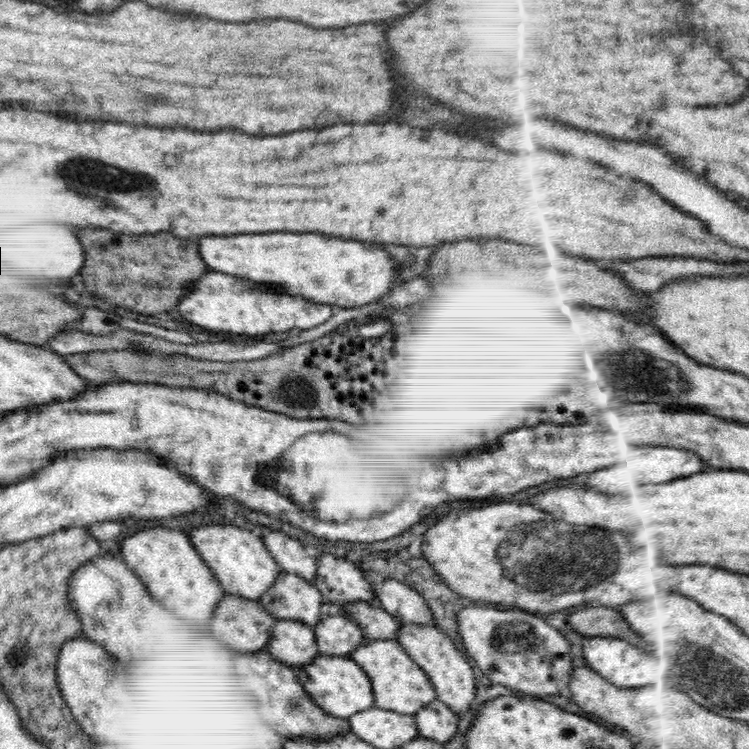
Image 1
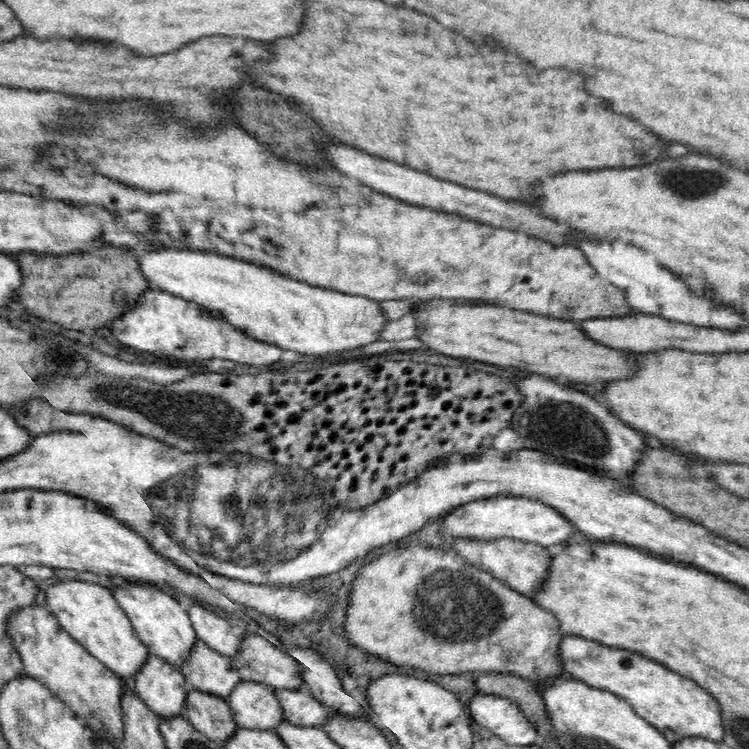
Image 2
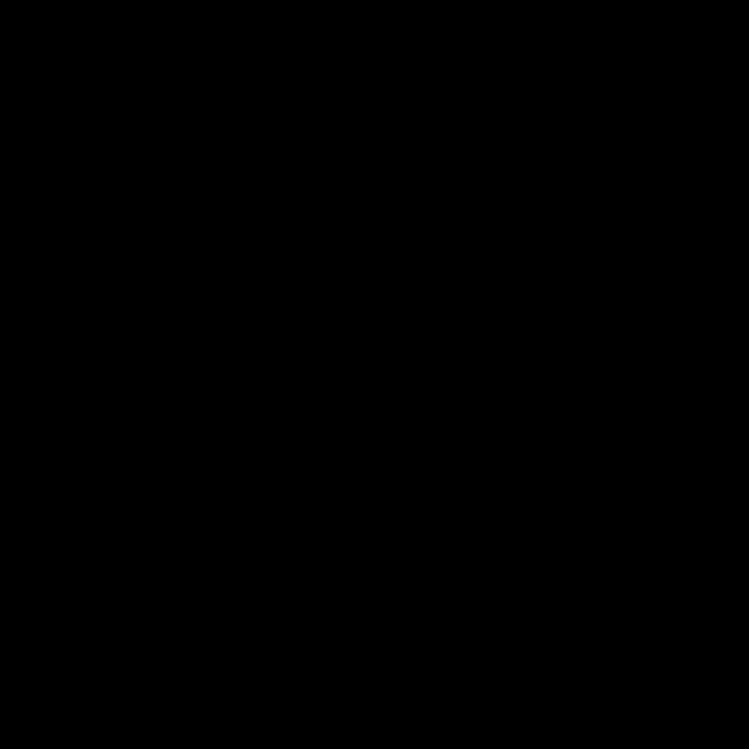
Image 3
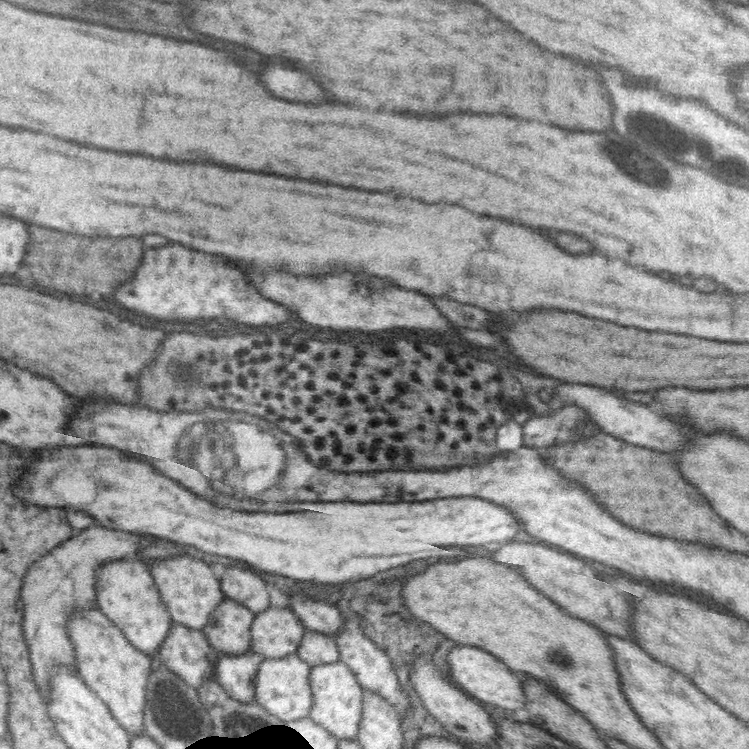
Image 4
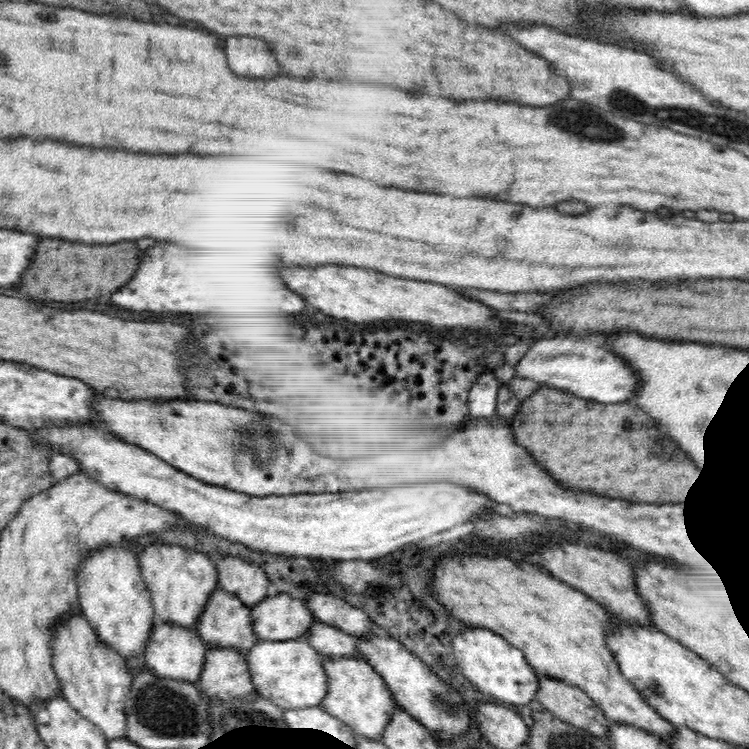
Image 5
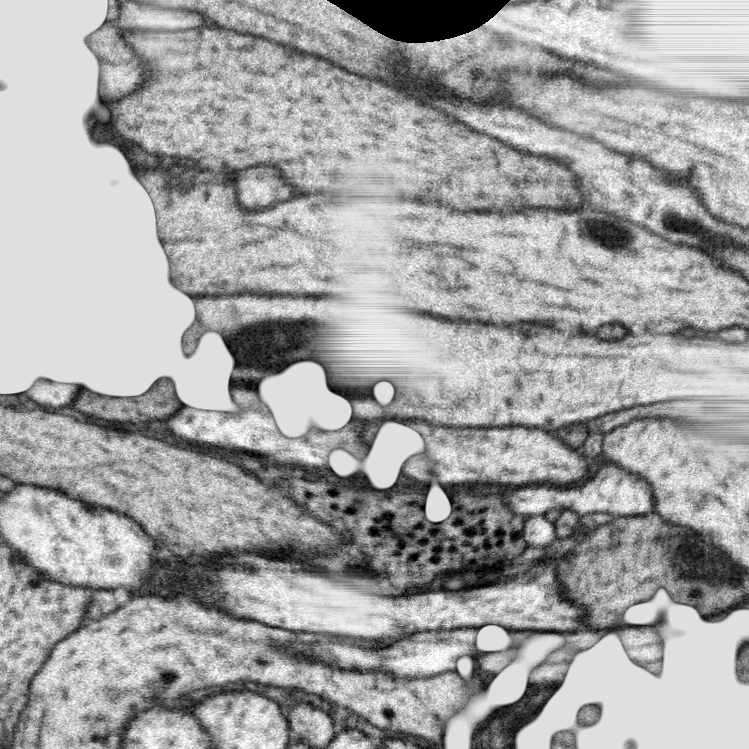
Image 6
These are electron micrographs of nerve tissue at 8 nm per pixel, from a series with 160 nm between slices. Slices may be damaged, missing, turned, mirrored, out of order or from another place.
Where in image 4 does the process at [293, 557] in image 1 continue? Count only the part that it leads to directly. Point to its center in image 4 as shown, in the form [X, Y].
[240, 586]

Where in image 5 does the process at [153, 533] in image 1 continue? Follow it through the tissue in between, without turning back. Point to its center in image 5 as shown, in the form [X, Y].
[111, 591]

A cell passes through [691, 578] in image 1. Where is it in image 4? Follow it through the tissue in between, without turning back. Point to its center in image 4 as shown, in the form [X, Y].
[707, 743]

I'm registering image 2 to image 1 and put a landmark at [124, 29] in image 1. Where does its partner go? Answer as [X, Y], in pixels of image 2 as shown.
[23, 44]

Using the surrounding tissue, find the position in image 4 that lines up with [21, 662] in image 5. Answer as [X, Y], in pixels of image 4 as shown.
[60, 672]

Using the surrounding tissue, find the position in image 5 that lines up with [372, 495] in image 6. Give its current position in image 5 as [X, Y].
[318, 342]

